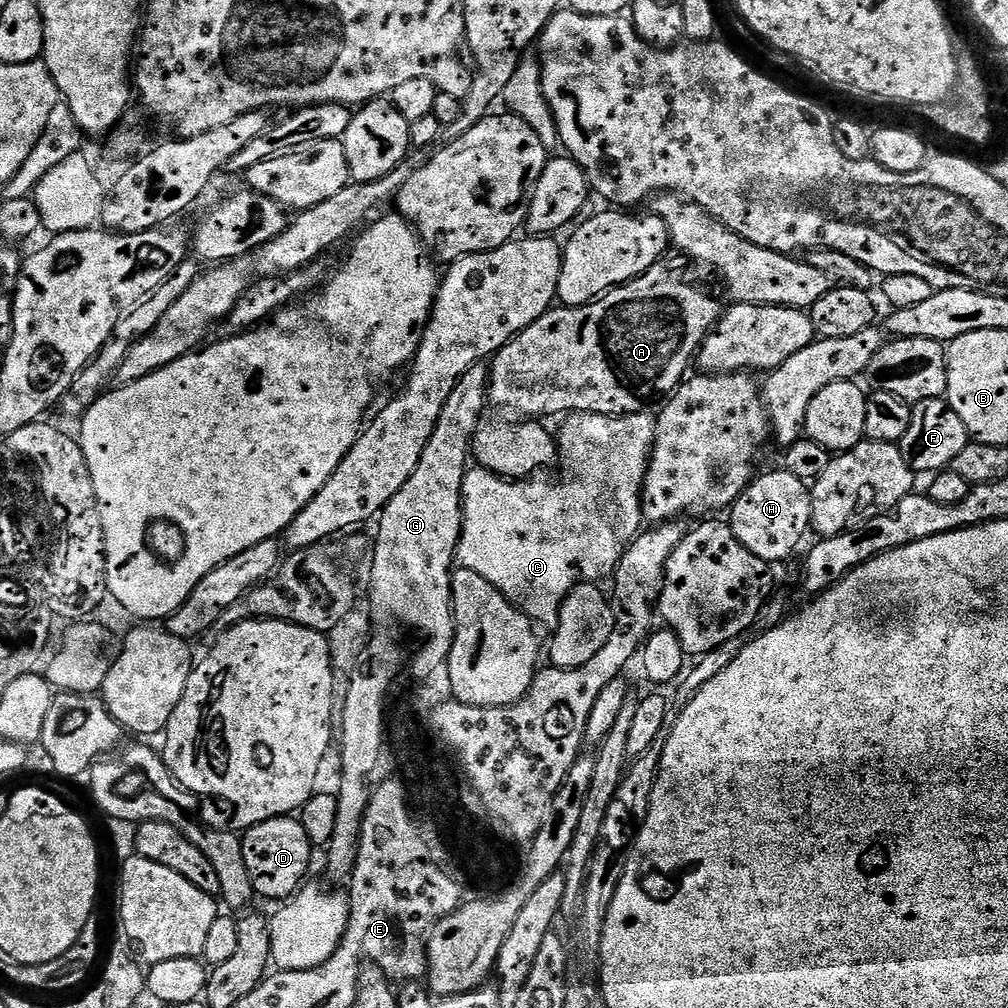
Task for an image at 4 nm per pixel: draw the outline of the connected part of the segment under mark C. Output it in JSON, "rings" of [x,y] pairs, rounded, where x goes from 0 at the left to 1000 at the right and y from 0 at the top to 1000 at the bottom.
{"rings":[[[642,408],[631,409],[627,413],[590,413],[584,409],[573,409],[563,414],[563,417],[556,425],[556,433],[554,429],[554,452],[560,456],[560,464],[563,468],[567,468],[564,472],[560,472],[557,476],[536,476],[540,474],[521,474],[519,476],[510,476],[499,472],[492,472],[488,468],[484,468],[481,464],[468,462],[461,467],[460,481],[458,482],[458,490],[460,491],[460,521],[458,522],[458,530],[456,531],[456,541],[452,544],[452,554],[455,563],[462,565],[470,565],[470,569],[478,569],[478,573],[482,573],[482,577],[486,577],[507,599],[521,607],[528,615],[528,618],[537,624],[551,625],[554,621],[554,613],[556,612],[556,599],[561,593],[566,589],[569,584],[577,579],[584,577],[595,577],[599,570],[610,568],[611,559],[615,557],[617,547],[617,539],[615,540],[615,532],[611,529],[611,524],[607,521],[605,513],[599,509],[599,503],[603,500],[603,479],[611,472],[611,504],[615,508],[619,508],[619,528],[623,534],[630,533],[637,524],[637,509],[635,506],[635,490],[639,486],[639,471],[643,465],[643,453],[647,447],[647,439],[649,438],[649,431],[651,430],[651,418]]]}

